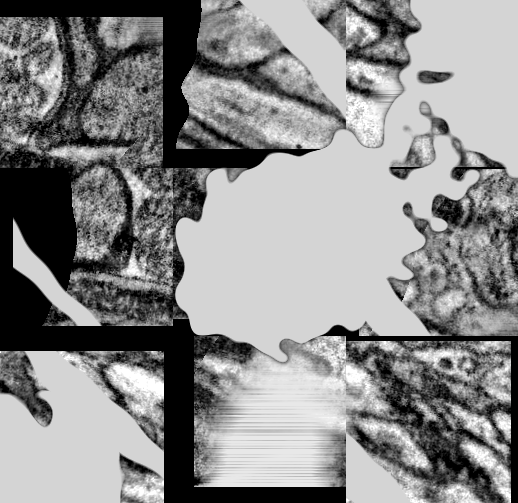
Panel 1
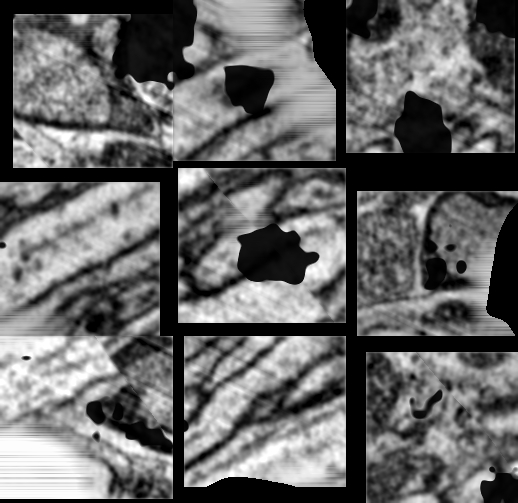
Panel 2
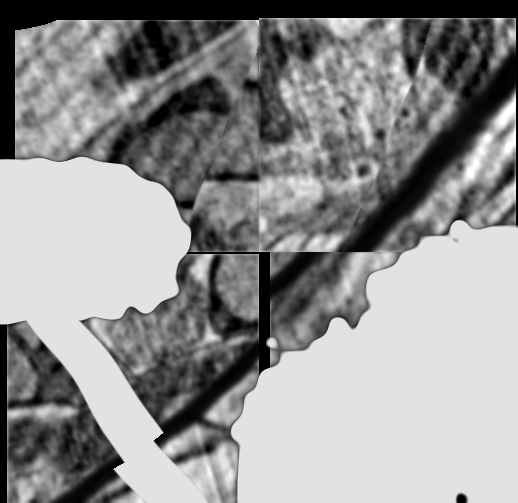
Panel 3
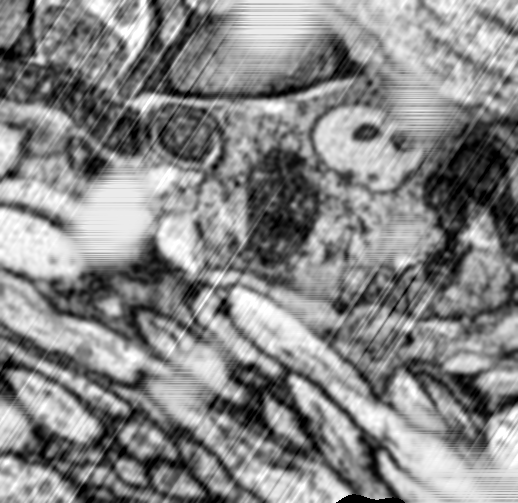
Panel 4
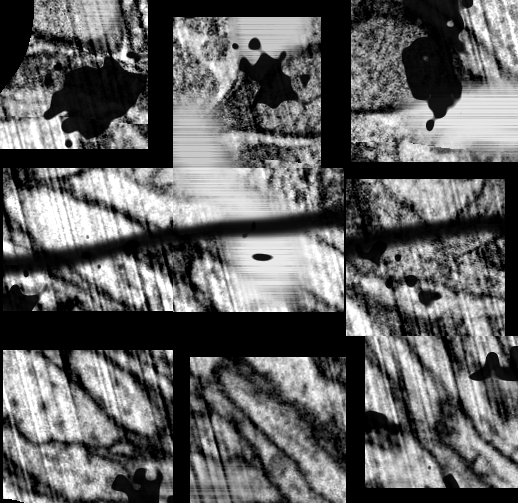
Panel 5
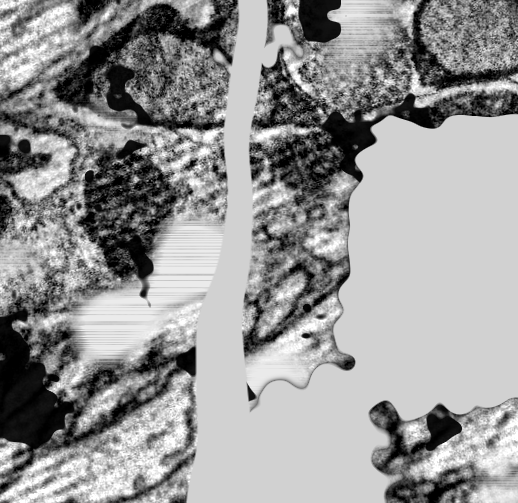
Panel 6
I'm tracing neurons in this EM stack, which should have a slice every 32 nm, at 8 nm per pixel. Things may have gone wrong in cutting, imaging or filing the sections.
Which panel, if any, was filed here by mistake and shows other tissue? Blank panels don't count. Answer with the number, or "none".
none

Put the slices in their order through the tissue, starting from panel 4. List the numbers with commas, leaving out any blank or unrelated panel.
4, 5, 3, 1, 6, 2

